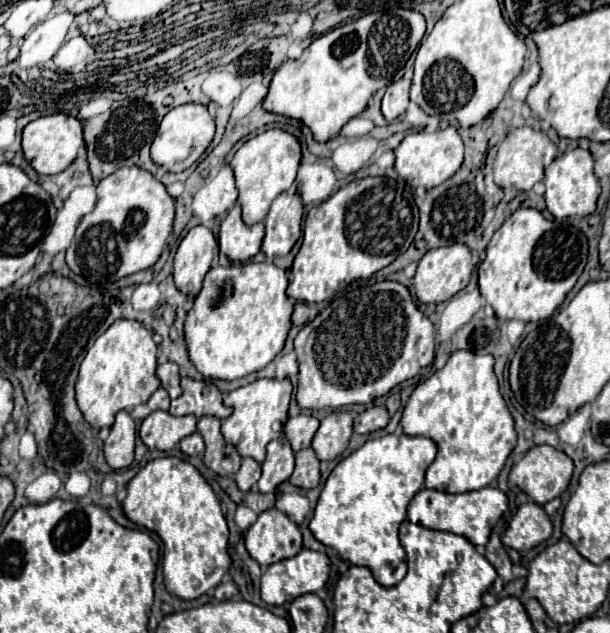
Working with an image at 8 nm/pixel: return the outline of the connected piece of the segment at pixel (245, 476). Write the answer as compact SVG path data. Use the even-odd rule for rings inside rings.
M244 458L242 466L240 466L238 474L236 474L238 488L242 492L248 492L258 482L258 478L260 478L260 464L254 458Z

